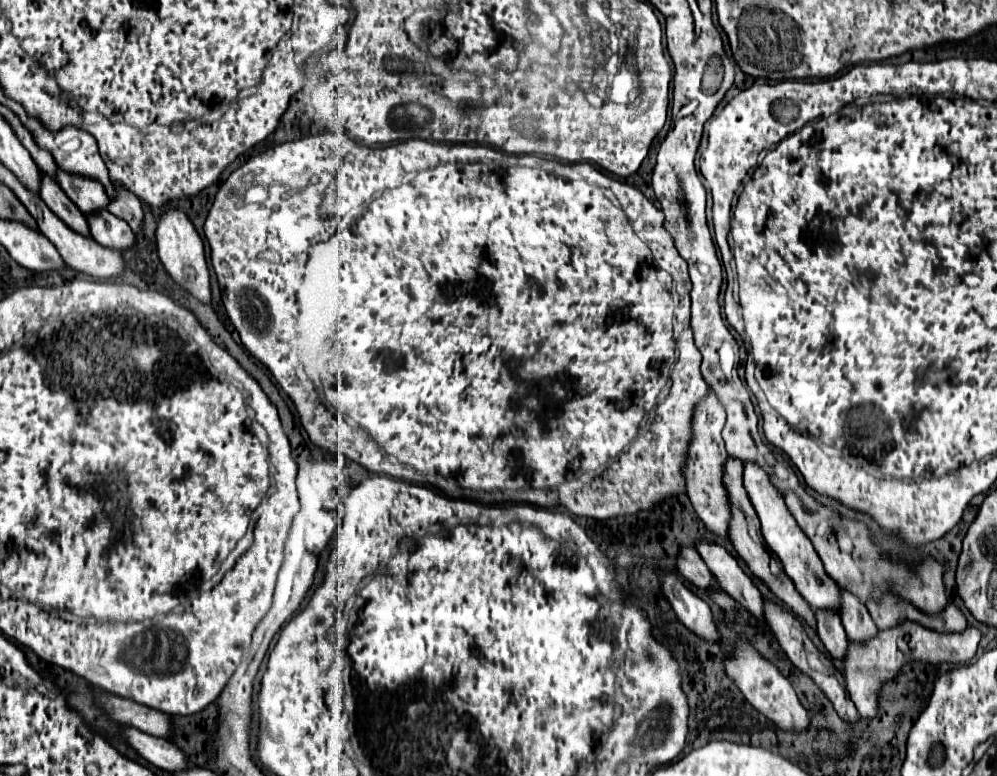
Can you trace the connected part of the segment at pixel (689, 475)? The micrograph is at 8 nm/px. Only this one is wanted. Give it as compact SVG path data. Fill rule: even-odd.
M711 392L701 404L695 408L693 416L693 442L689 446L689 456L685 464L685 482L687 482L687 496L695 508L695 514L703 520L709 532L729 538L729 498L725 498L725 486L721 482L725 474L725 444L721 438L721 430L725 424L725 410L721 402Z

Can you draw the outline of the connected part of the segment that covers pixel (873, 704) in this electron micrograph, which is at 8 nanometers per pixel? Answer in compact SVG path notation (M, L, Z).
M903 622L893 630L879 632L873 640L865 644L849 642L845 656L845 682L851 700L855 702L861 718L873 720L879 716L879 692L887 682L893 682L901 674L905 662L927 662L927 664L967 664L975 658L981 632L977 628L967 628L961 634L937 634L915 622Z

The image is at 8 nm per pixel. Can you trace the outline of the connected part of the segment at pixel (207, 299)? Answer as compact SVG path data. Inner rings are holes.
M171 208L157 220L157 252L165 270L175 280L175 284L179 284L183 290L193 294L201 304L211 304L209 268L205 262L203 242L185 212Z

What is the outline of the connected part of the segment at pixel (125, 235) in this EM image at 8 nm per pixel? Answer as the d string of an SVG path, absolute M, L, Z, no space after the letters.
M107 210L89 214L87 220L89 220L93 238L97 238L97 242L101 242L101 246L109 246L111 250L117 250L117 252L125 252L125 250L133 248L135 234L125 220L113 216Z

